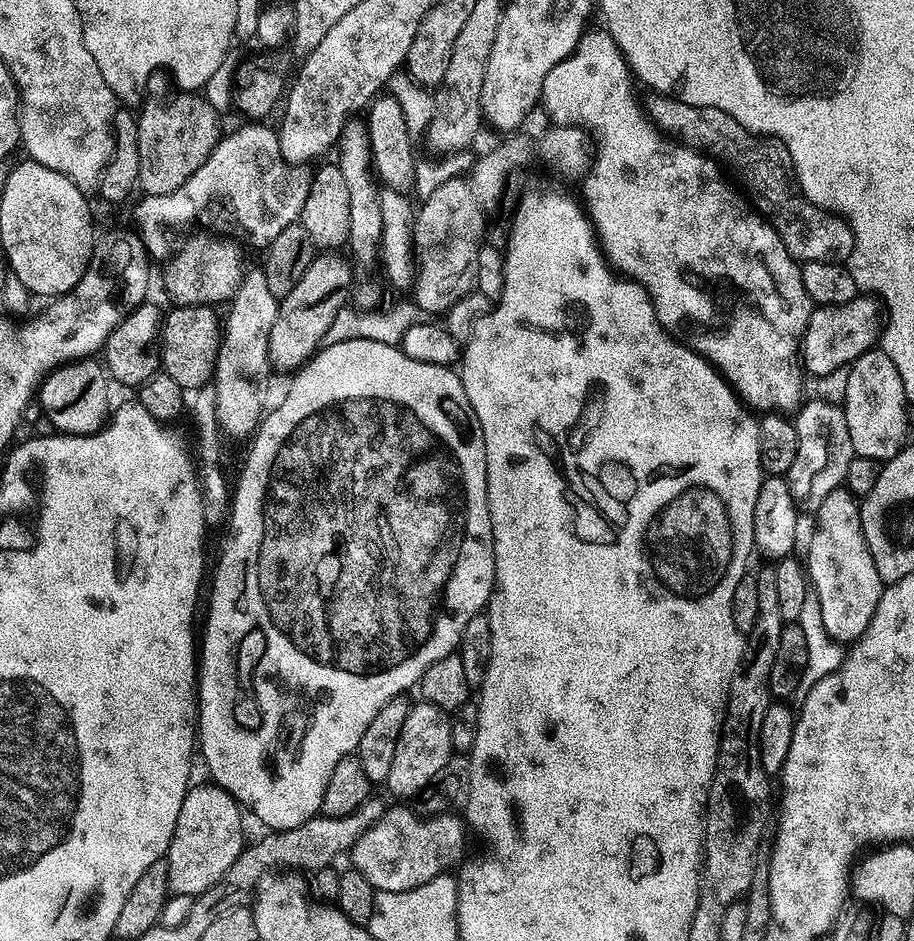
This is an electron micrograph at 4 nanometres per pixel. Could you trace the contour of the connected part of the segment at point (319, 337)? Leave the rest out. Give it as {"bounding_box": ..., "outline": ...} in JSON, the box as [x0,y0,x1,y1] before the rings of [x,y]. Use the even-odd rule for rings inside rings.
{"bounding_box":[268,250,353,374],"outline":[[[328,250],[313,255],[310,266],[306,266],[306,274],[298,278],[298,286],[279,301],[280,309],[274,318],[274,326],[270,326],[268,363],[275,371],[277,368],[287,374],[295,373],[316,355],[325,343],[324,335],[335,315],[349,303],[353,284],[352,272],[340,254]]]}

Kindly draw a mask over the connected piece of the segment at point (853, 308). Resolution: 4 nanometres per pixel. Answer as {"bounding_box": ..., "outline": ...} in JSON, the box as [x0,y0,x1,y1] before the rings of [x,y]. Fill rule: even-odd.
{"bounding_box":[802,294,882,377],"outline":[[[857,294],[850,302],[838,306],[813,307],[802,341],[803,367],[813,368],[817,377],[830,374],[830,370],[849,366],[860,355],[875,349],[881,335],[882,308],[871,295]]]}

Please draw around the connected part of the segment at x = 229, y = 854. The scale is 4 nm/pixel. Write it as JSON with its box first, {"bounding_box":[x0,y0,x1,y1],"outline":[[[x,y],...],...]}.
{"bounding_box":[166,782,246,897],"outline":[[[207,782],[189,787],[186,798],[182,802],[182,810],[178,810],[178,822],[174,826],[172,841],[166,853],[168,861],[168,891],[178,896],[198,897],[208,888],[220,882],[230,866],[239,858],[240,852],[246,847],[244,840],[244,824],[240,821],[241,805],[225,788],[220,788],[215,782]]]}

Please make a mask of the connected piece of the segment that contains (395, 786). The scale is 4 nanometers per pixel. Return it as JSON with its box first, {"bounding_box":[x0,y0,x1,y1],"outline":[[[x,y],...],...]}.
{"bounding_box":[386,703,453,798],"outline":[[[413,703],[406,714],[402,734],[398,734],[398,746],[394,750],[394,759],[390,766],[386,788],[389,788],[396,796],[410,798],[418,794],[418,790],[422,790],[427,784],[433,783],[453,757],[452,721],[449,713],[433,704]]]}

